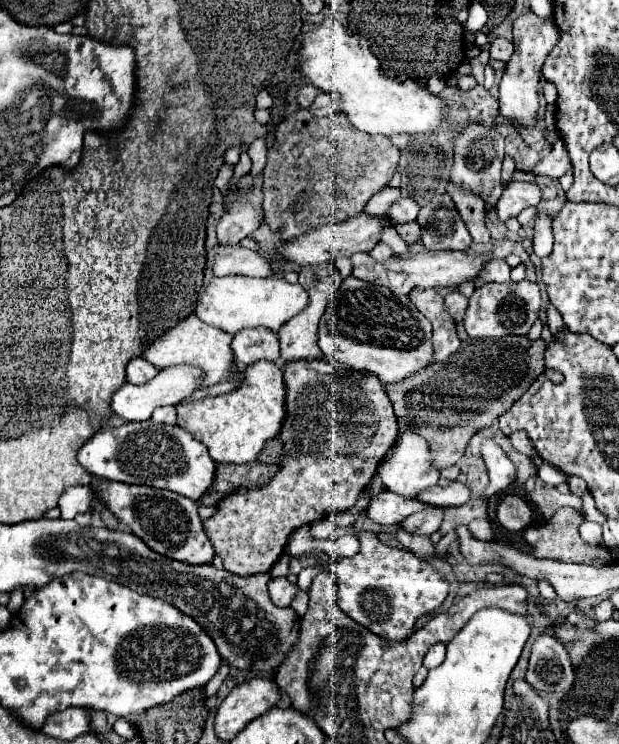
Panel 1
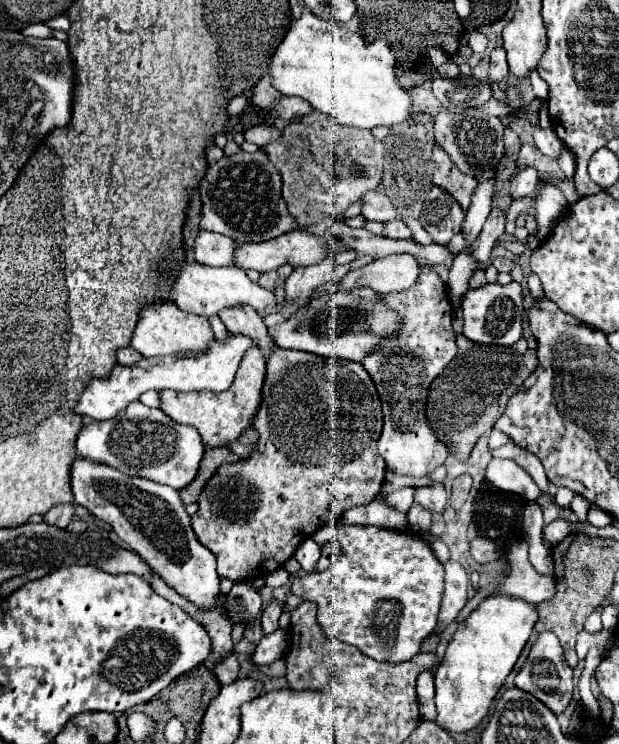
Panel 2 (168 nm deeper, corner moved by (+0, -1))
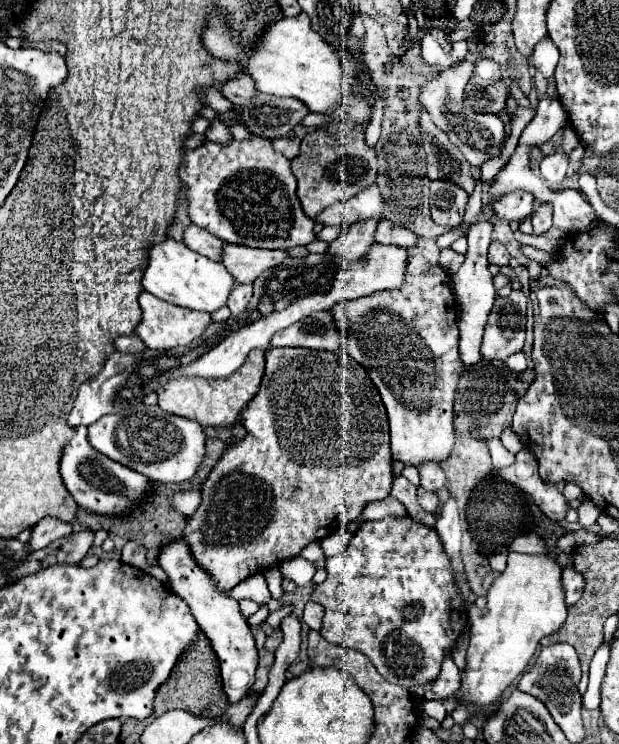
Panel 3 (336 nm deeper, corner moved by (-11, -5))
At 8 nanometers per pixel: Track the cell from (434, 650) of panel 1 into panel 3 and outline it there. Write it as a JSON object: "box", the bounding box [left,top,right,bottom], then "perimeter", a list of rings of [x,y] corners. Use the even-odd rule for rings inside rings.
{"box":[422,700,446,722],"perimeter":[[[424,700],[422,704],[424,704],[424,714],[426,714],[426,716],[436,718],[438,722],[444,720],[444,716],[446,716],[446,708],[444,708],[444,704],[442,704],[440,700]]]}

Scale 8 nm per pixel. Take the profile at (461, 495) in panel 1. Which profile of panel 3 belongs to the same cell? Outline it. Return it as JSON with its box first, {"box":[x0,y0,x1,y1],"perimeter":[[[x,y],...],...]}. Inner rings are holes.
{"box":[362,496,410,520],"perimeter":[[[388,496],[380,502],[372,502],[372,506],[364,508],[362,520],[380,520],[380,518],[410,518],[406,506],[396,498]]]}

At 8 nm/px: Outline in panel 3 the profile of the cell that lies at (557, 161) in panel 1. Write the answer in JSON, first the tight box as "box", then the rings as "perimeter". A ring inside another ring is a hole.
{"box":[494,192,534,220],"perimeter":[[[512,192],[500,200],[494,202],[494,212],[496,216],[500,218],[506,218],[506,220],[524,220],[532,214],[532,204],[534,204],[534,198],[532,194],[528,192]]]}

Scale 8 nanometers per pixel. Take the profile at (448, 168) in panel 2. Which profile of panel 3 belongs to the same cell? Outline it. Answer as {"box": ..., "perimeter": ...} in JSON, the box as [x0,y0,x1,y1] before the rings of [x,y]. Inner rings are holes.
{"box":[420,110,476,194],"perimeter":[[[422,110],[420,126],[422,126],[422,148],[426,150],[428,178],[456,182],[456,186],[472,194],[476,186],[476,180],[472,176],[472,166],[468,166],[458,146],[452,146],[448,136],[432,124],[426,110]]]}

